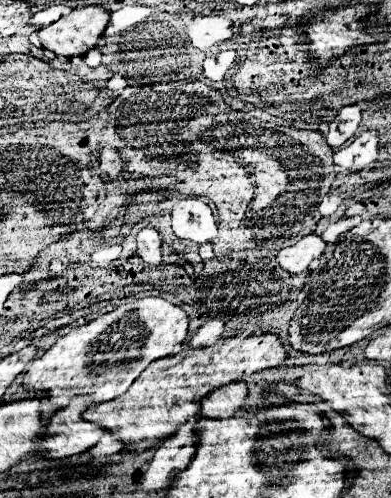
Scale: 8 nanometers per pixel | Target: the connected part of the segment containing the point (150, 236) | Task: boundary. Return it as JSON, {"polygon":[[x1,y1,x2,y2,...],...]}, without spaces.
{"polygon":[[145,227,137,235,137,247,139,247,139,257,147,261,149,265,161,265,161,237,155,229]]}

